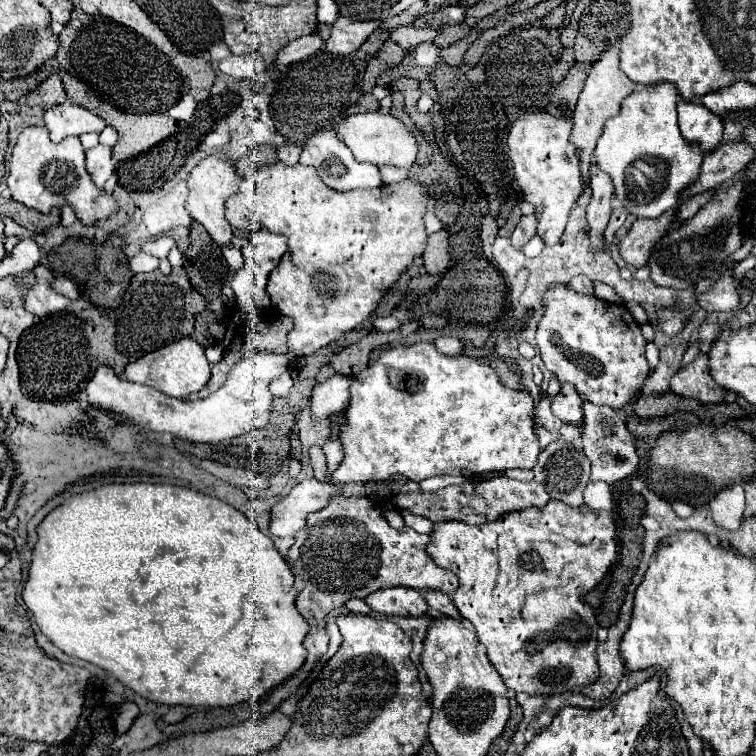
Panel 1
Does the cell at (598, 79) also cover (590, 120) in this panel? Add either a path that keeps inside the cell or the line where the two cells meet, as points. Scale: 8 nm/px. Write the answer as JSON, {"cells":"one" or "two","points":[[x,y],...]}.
{"cells":"one","points":[[599,99]]}

